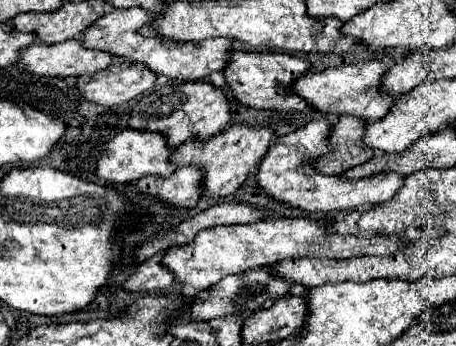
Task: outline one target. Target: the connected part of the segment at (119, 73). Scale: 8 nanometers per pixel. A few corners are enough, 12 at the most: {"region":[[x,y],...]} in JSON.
{"region":[[113,63],[77,89],[111,107],[151,89],[157,75],[145,65]]}

